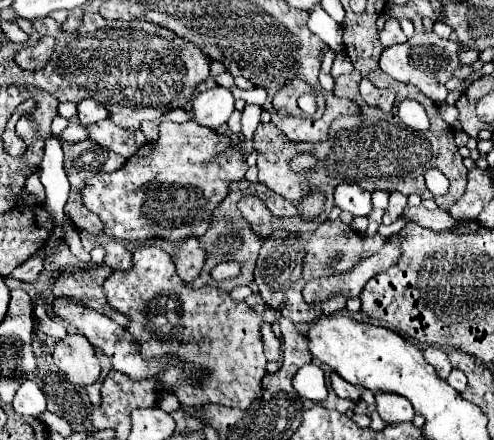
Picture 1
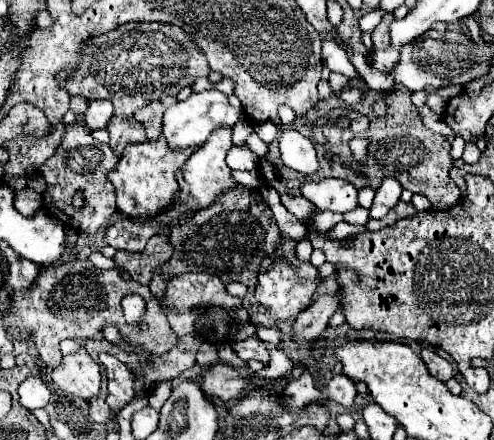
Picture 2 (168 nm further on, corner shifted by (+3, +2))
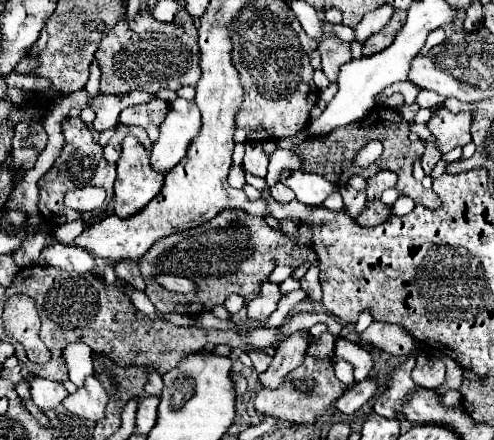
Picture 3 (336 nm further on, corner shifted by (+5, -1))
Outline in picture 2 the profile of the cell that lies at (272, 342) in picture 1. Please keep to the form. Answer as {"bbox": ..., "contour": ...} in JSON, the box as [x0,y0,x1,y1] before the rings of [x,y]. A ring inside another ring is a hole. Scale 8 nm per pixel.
{"bbox":[232,336,270,364],"contour":[[[252,336],[252,338],[248,338],[248,340],[236,342],[236,344],[232,344],[232,348],[236,350],[236,354],[238,354],[242,360],[254,358],[254,360],[266,364],[268,358],[270,358],[270,356],[268,356],[268,350],[266,350],[266,346],[264,346],[264,342],[262,342],[258,336]]]}

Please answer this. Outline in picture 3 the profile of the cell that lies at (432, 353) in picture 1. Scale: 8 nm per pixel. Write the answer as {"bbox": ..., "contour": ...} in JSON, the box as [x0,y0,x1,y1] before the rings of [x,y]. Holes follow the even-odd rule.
{"bbox":[412,351,446,389],"contour":[[[422,351],[416,357],[416,367],[412,371],[412,377],[422,387],[438,389],[444,383],[444,377],[446,377],[446,369],[444,369],[442,359],[438,359],[438,357]]]}

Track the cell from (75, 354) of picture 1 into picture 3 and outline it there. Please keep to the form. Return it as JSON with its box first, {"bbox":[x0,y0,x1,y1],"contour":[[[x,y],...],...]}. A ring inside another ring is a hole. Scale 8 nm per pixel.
{"bbox":[62,377,108,421],"contour":[[[86,377],[84,385],[78,387],[74,393],[70,393],[62,405],[78,417],[100,421],[104,417],[106,403],[108,403],[108,395],[102,389],[100,381],[96,377]]]}

